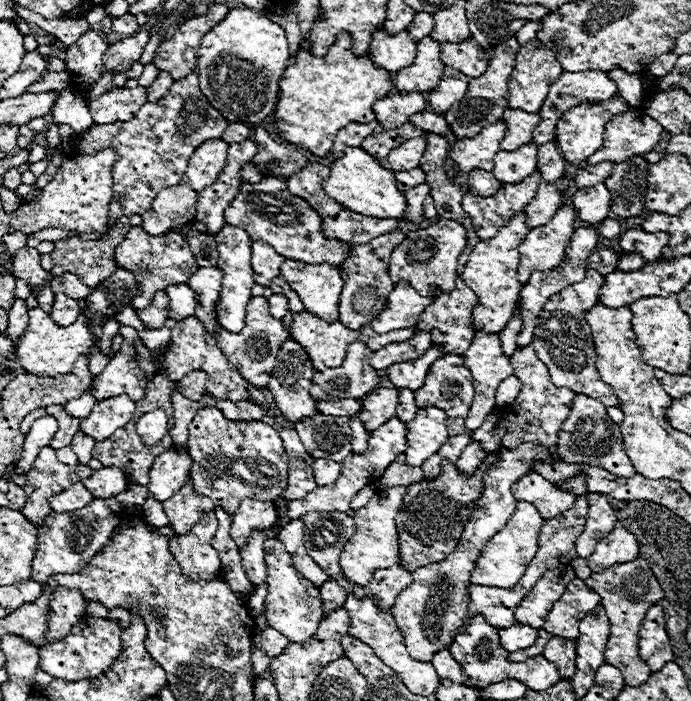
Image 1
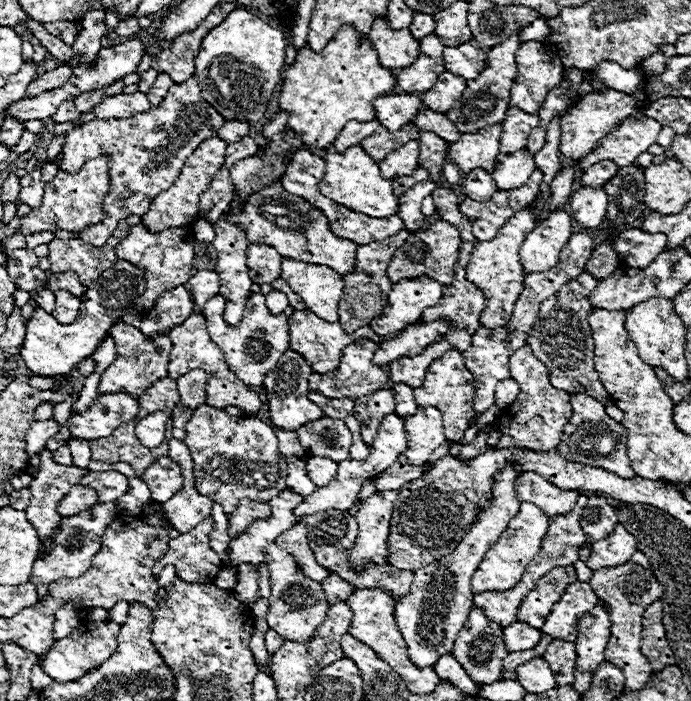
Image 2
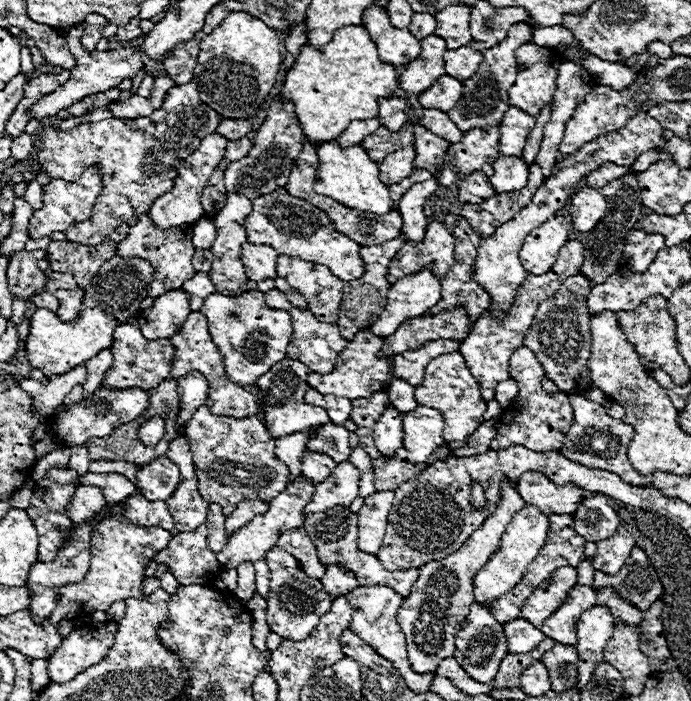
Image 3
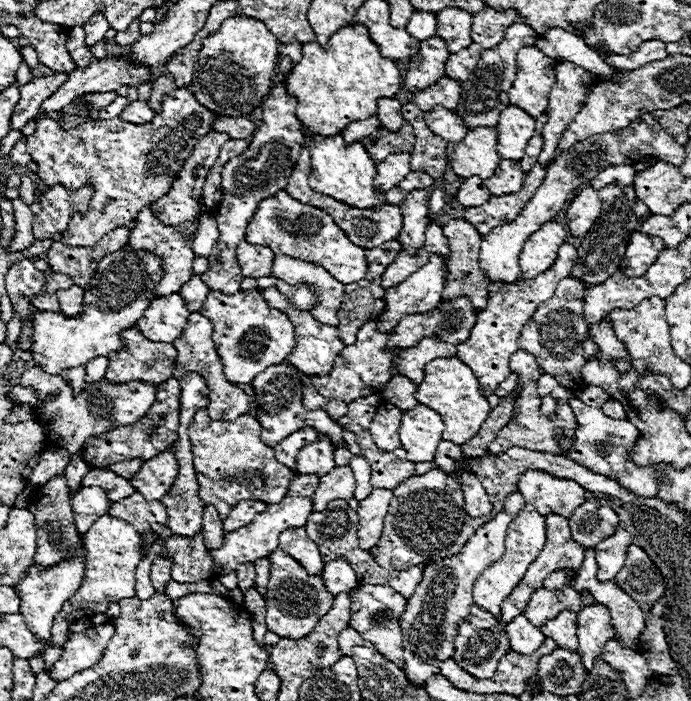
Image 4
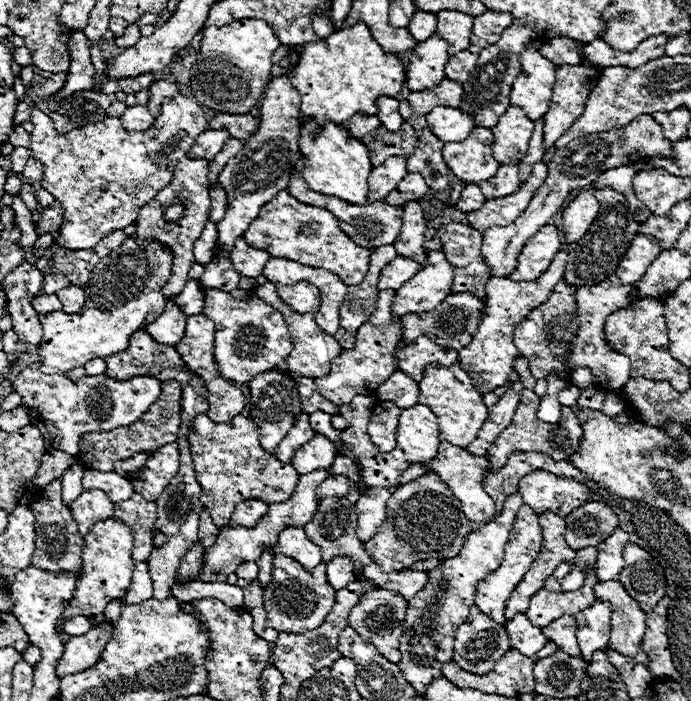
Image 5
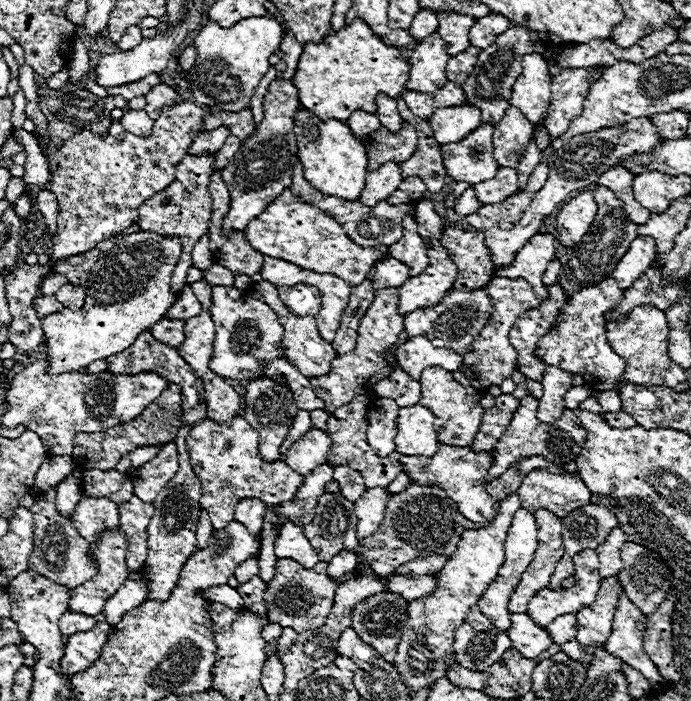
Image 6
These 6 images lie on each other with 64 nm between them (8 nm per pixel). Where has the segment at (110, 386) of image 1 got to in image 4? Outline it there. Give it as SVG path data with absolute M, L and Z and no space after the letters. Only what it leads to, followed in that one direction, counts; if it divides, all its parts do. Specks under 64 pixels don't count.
M136 326L122 330L120 338L122 338L124 346L118 352L110 354L110 364L108 364L108 370L106 370L108 382L124 384L124 382L142 380L146 384L160 384L160 382L172 378L172 370L174 370L174 362L176 362L176 348L172 344L152 342L152 340L144 338L142 332Z

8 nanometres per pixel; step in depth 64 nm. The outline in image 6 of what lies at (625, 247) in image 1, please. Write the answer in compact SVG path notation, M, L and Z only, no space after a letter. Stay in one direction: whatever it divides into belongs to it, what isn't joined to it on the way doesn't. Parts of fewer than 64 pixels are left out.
M638 236L630 244L628 252L622 256L622 260L616 264L616 268L610 276L614 276L618 280L620 288L630 288L646 272L646 268L650 268L654 258L656 258L654 238Z

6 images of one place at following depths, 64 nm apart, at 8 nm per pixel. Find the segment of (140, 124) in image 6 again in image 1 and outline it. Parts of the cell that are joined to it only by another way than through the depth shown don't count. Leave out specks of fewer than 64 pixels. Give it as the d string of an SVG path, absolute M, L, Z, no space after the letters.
M110 88L94 102L90 102L88 110L98 124L112 124L118 120L130 120L138 108L146 102L146 88Z

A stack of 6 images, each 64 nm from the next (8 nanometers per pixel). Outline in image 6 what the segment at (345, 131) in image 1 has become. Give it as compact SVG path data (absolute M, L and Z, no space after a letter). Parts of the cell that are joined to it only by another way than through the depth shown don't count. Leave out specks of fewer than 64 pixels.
M354 112L354 116L350 116L350 120L346 120L348 128L352 130L352 134L356 138L362 138L362 136L368 136L370 132L378 130L382 124L378 122L378 116L376 114L366 114L366 112Z

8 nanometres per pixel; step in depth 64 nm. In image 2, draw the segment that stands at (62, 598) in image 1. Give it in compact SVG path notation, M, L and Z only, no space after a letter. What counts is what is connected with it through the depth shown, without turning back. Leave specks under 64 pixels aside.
M66 602L64 606L58 608L58 616L56 616L56 622L54 622L54 640L70 636L70 632L78 626L80 612L82 610L74 608L72 602Z

